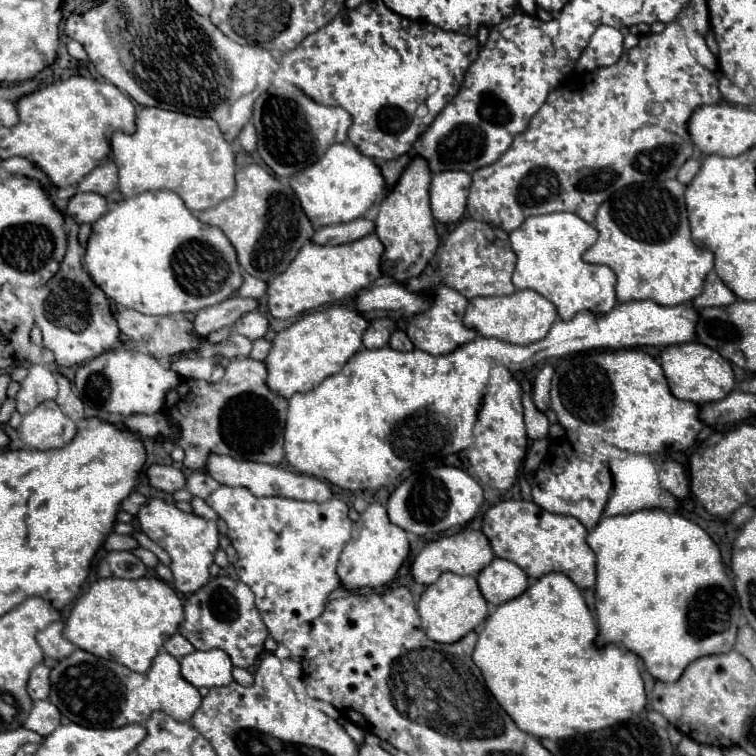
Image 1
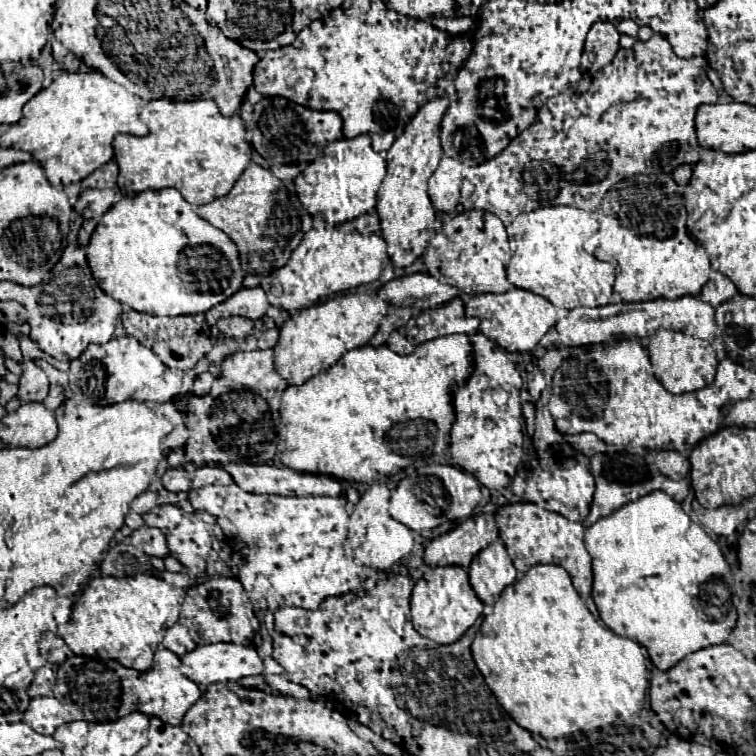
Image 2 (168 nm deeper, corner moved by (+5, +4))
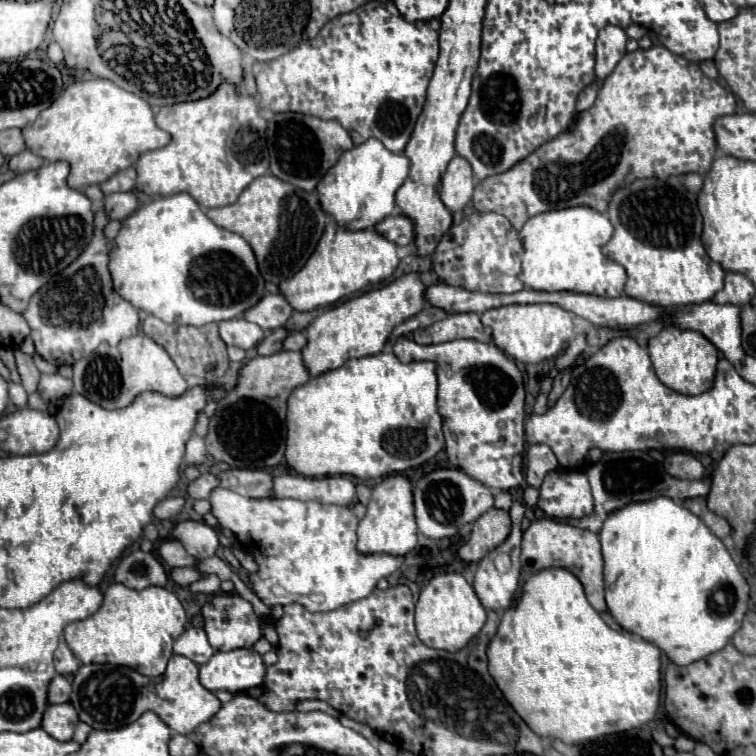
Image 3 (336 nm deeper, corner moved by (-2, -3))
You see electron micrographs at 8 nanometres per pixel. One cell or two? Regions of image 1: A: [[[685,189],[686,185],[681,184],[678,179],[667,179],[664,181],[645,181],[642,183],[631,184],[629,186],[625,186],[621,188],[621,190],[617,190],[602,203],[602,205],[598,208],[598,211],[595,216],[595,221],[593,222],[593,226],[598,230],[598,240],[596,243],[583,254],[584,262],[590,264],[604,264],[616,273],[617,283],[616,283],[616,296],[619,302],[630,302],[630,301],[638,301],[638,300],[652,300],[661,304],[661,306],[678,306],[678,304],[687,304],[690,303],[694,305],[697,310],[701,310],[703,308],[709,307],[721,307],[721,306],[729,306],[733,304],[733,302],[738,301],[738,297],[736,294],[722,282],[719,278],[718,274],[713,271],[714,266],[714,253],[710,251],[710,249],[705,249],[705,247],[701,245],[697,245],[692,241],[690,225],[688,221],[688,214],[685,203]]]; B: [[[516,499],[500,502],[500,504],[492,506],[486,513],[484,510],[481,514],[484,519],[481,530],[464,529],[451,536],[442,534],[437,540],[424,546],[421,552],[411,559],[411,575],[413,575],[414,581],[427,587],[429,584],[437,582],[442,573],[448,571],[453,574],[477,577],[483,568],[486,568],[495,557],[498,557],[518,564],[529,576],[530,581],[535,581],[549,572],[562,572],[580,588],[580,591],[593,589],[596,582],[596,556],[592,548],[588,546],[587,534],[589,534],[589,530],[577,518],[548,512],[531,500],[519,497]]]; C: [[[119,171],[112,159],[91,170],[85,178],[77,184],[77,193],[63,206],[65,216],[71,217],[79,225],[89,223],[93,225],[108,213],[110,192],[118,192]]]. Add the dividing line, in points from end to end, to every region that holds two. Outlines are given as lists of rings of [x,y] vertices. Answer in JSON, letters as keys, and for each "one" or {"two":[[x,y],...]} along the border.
{"A":{"two":[[712,271],[705,276],[701,292],[691,303]]},"B":{"two":[[481,529],[490,544],[494,557]]},"C":{"two":[[77,192],[91,191],[107,197]]}}

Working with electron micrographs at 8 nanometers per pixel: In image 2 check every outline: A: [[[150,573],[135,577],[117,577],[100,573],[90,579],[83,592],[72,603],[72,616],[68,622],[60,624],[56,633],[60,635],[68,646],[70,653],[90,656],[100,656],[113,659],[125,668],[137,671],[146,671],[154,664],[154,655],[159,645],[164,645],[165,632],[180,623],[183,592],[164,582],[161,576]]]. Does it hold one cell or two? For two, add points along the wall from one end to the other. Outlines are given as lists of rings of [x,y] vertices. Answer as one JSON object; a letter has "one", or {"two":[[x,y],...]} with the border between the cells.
{"A":"one"}

